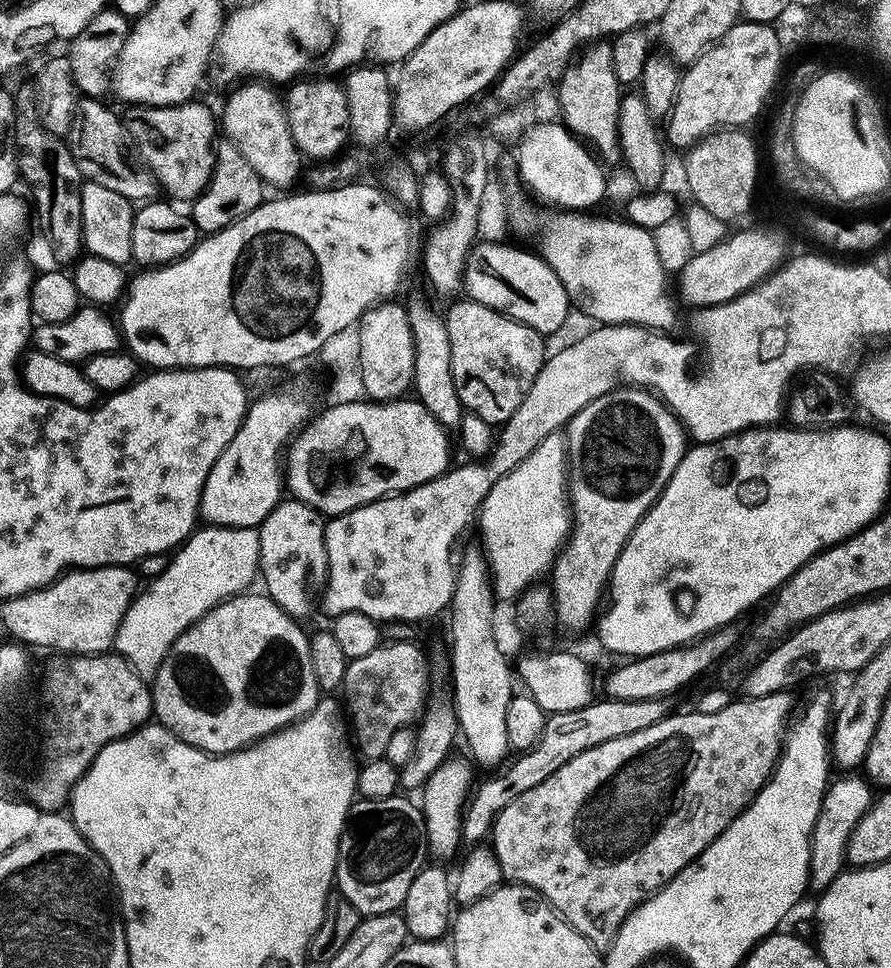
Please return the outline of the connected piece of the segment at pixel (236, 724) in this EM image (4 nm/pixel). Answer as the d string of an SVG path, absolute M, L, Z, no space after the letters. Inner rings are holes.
M241 594L235 596L233 600L227 600L220 604L210 614L206 614L178 642L172 647L172 652L164 660L164 665L154 677L154 716L157 721L182 742L194 746L200 752L206 752L210 756L229 756L235 752L241 752L243 748L251 748L253 744L273 736L275 732L280 732L283 728L291 728L292 725L300 723L314 709L319 706L322 693L318 686L318 678L314 674L314 662L312 661L312 642L309 633L304 633L299 623L293 620L268 599L267 595L252 596L253 594Z

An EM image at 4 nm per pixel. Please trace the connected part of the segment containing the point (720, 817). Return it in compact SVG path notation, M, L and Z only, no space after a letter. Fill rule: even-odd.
M788 694L743 699L737 699L720 713L697 710L693 716L672 714L661 724L650 726L650 730L642 730L638 734L606 742L606 745L595 747L594 750L586 750L586 754L578 754L578 758L566 762L566 766L562 766L562 770L554 774L554 778L546 778L542 786L526 790L526 794L510 802L510 806L506 806L506 810L502 810L496 817L490 833L490 847L504 872L505 881L532 888L552 911L557 912L570 926L574 926L574 930L578 930L578 934L582 934L582 938L589 940L598 950L611 948L624 921L630 919L646 897L666 888L674 877L691 868L693 862L752 805L758 793L771 780L790 731L788 715L792 712L792 700ZM571 908L576 908L576 916L571 912Z

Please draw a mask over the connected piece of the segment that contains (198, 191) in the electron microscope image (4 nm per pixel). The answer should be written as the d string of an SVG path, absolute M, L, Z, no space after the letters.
M201 102L181 104L178 108L144 108L142 112L142 114L144 114L145 130L156 139L156 149L146 157L147 163L150 165L153 175L156 177L156 181L162 189L163 195L168 195L172 200L188 200L187 202L195 202L196 199L206 191L208 183L211 182L212 176L216 172L216 162L218 159L218 147L216 148L216 120L218 124L218 116L215 116L206 105L200 103Z

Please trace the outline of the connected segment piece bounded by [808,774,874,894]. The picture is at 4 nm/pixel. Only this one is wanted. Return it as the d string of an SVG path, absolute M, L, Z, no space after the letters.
M844 774L841 780L833 779L828 786L828 793L824 795L822 810L818 814L818 822L814 826L812 845L810 846L810 870L808 879L811 891L823 893L824 889L845 871L848 864L848 847L854 830L866 818L874 803L873 785L863 775Z

